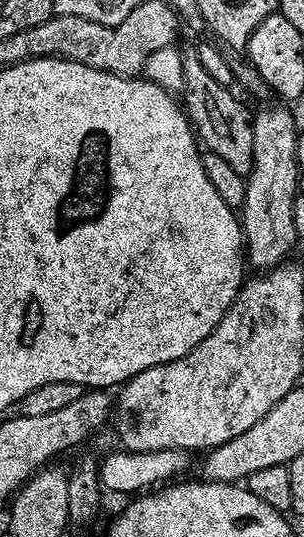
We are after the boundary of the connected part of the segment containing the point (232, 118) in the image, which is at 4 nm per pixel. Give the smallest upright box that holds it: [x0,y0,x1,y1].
[183,55,255,178]

